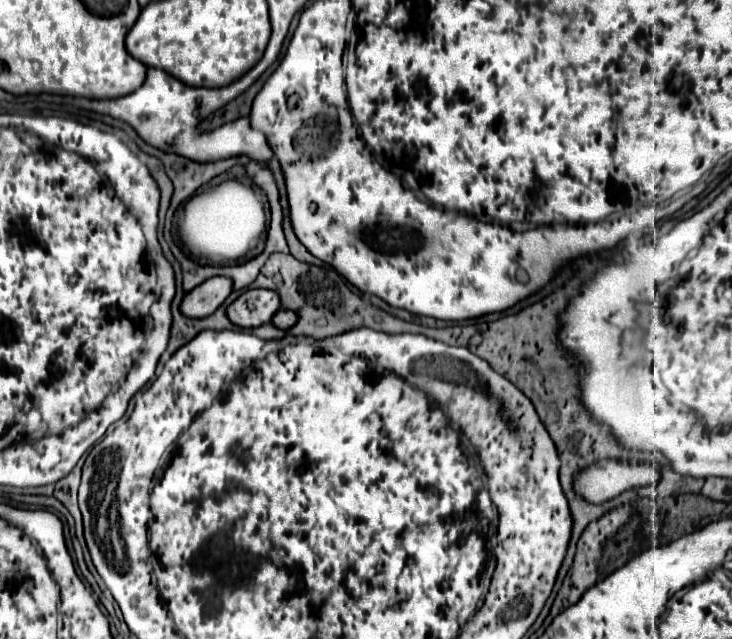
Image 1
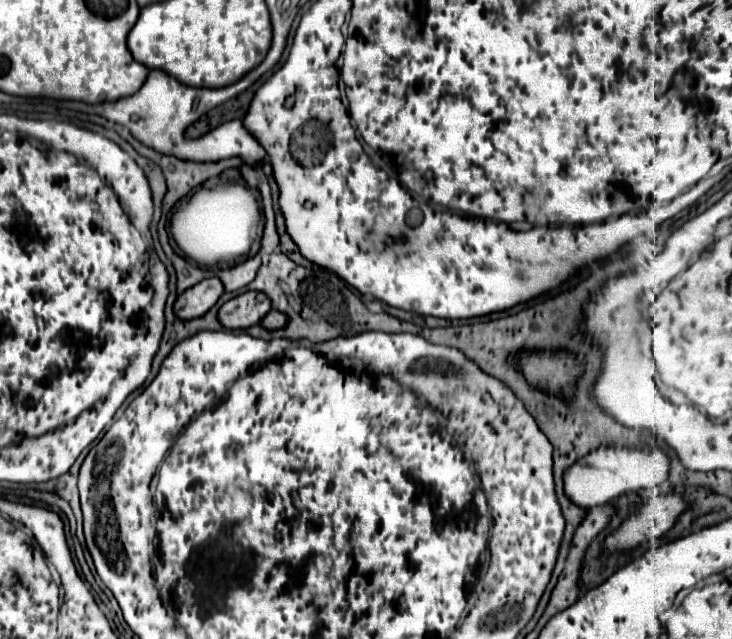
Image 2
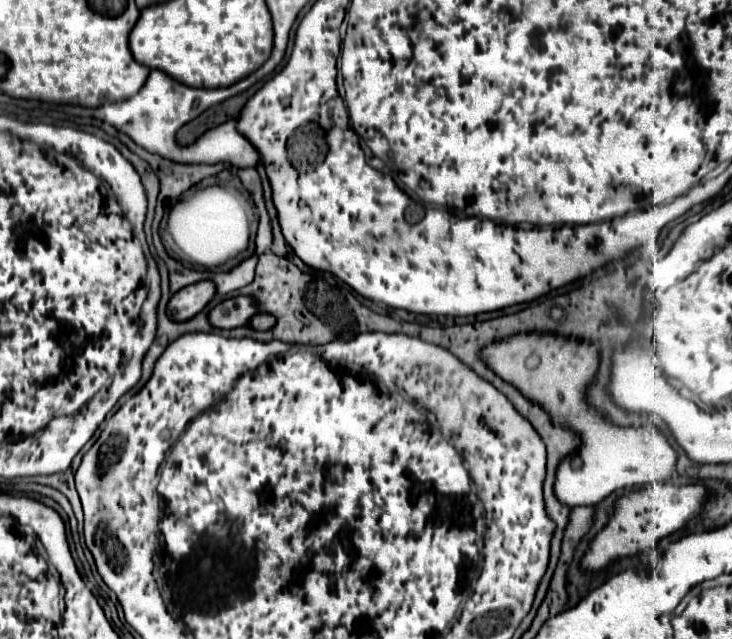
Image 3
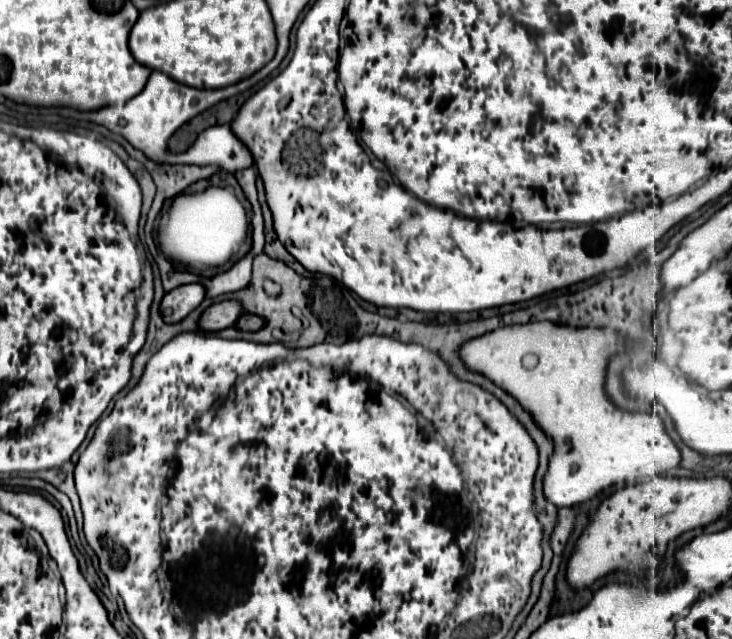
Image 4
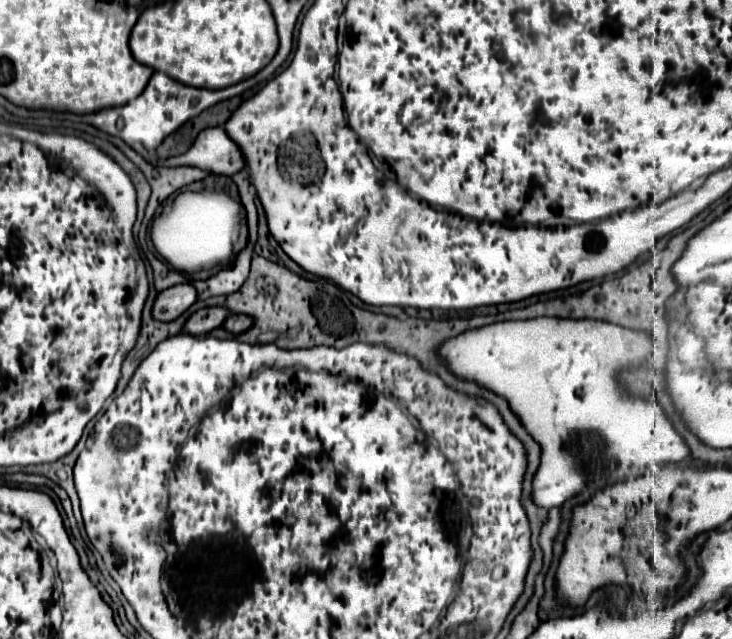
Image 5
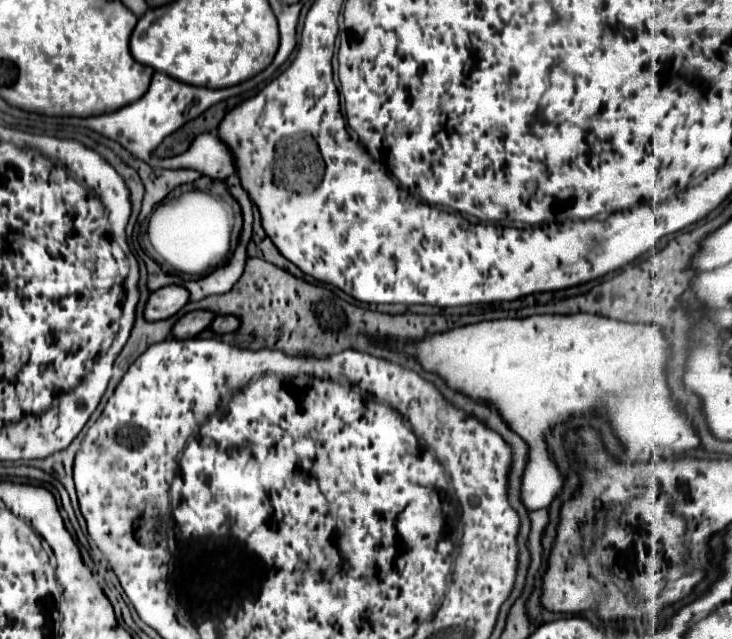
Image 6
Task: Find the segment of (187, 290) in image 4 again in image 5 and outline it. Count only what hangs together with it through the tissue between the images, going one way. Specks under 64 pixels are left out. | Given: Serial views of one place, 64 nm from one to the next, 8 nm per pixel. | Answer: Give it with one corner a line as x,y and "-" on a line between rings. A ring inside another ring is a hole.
190,284
170,286
162,292
158,292
154,306
152,306
152,318
160,320
160,322
176,320
194,302
196,302
196,290

